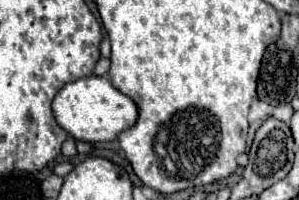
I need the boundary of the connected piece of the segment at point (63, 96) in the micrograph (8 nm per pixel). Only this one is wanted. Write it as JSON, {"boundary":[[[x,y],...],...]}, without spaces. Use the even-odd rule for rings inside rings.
{"boundary":[[[83,77],[67,83],[53,99],[53,113],[57,123],[75,139],[87,143],[103,143],[117,139],[119,131],[127,131],[135,125],[139,109],[135,101],[117,91],[107,77]]]}

